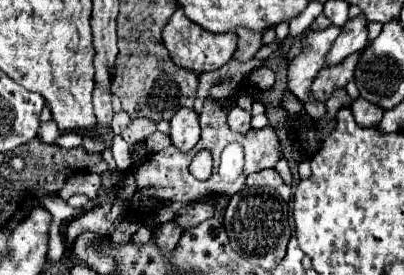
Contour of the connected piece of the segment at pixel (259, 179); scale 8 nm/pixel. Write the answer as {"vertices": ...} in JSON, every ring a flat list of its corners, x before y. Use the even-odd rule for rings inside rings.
{"vertices":[[262,170,258,174,250,174,246,178,246,188,252,186,270,186,270,188,278,188,282,184,280,174,276,174,276,170]]}

